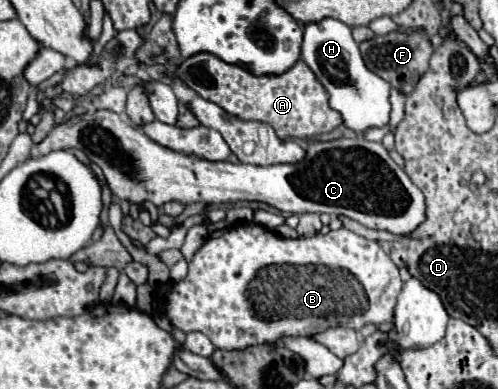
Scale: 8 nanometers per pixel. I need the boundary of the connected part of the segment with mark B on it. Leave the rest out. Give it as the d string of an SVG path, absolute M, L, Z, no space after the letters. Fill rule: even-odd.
M254 222L250 224L238 224L238 226L230 226L228 232L220 238L208 238L204 242L204 246L194 254L192 262L190 262L190 268L188 268L188 276L180 282L166 282L158 288L158 296L162 296L160 304L164 306L164 314L168 316L170 324L180 328L184 334L188 332L202 332L206 334L212 344L218 348L218 350L246 350L250 346L260 346L260 344L278 344L282 338L290 336L290 338L298 338L298 336L314 336L314 334L320 334L320 332L326 332L328 328L334 328L334 326L346 326L346 328L354 328L354 330L360 330L364 324L384 324L384 322L390 322L392 320L392 314L394 314L394 304L396 304L396 296L398 292L402 290L402 280L400 280L400 274L398 274L398 268L396 264L390 260L390 256L378 246L378 242L370 242L346 228L340 228L340 230L332 230L330 234L318 233L314 236L296 238L296 240L290 240L290 238L280 238L278 234L274 234L272 230L266 230Z

